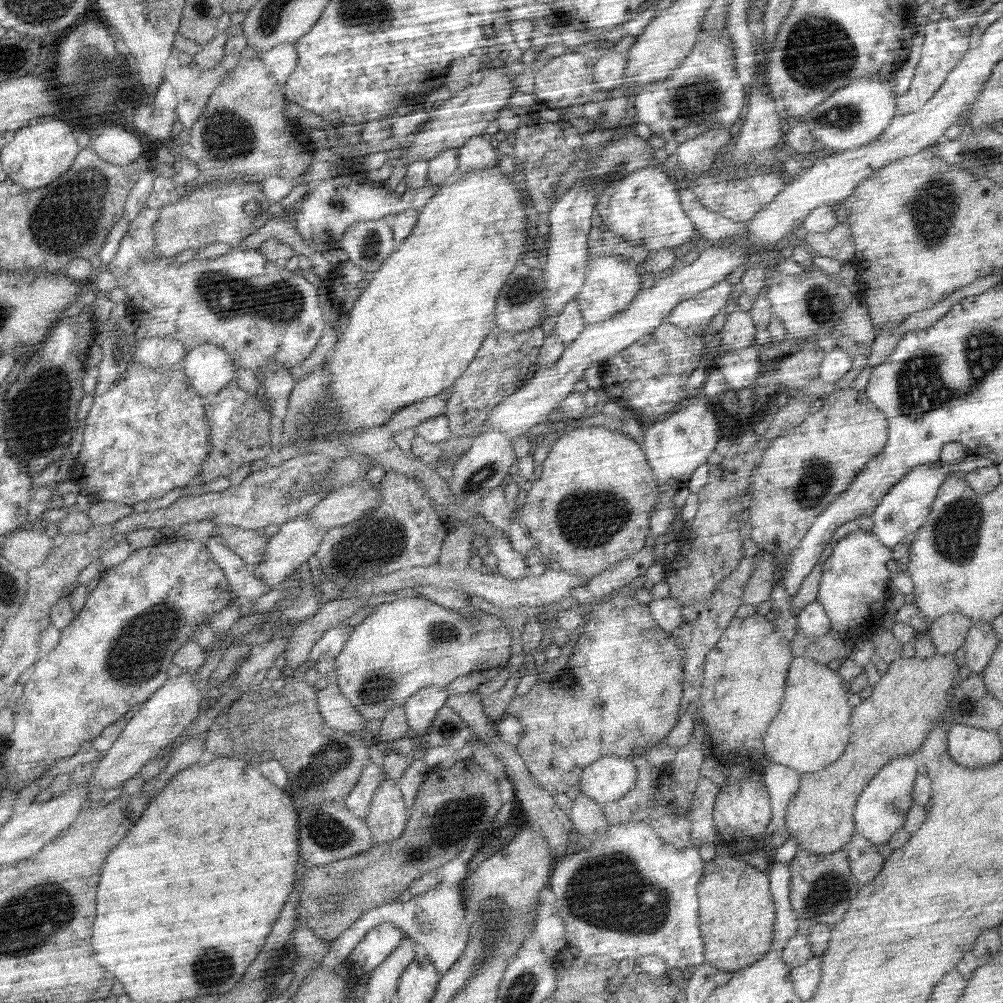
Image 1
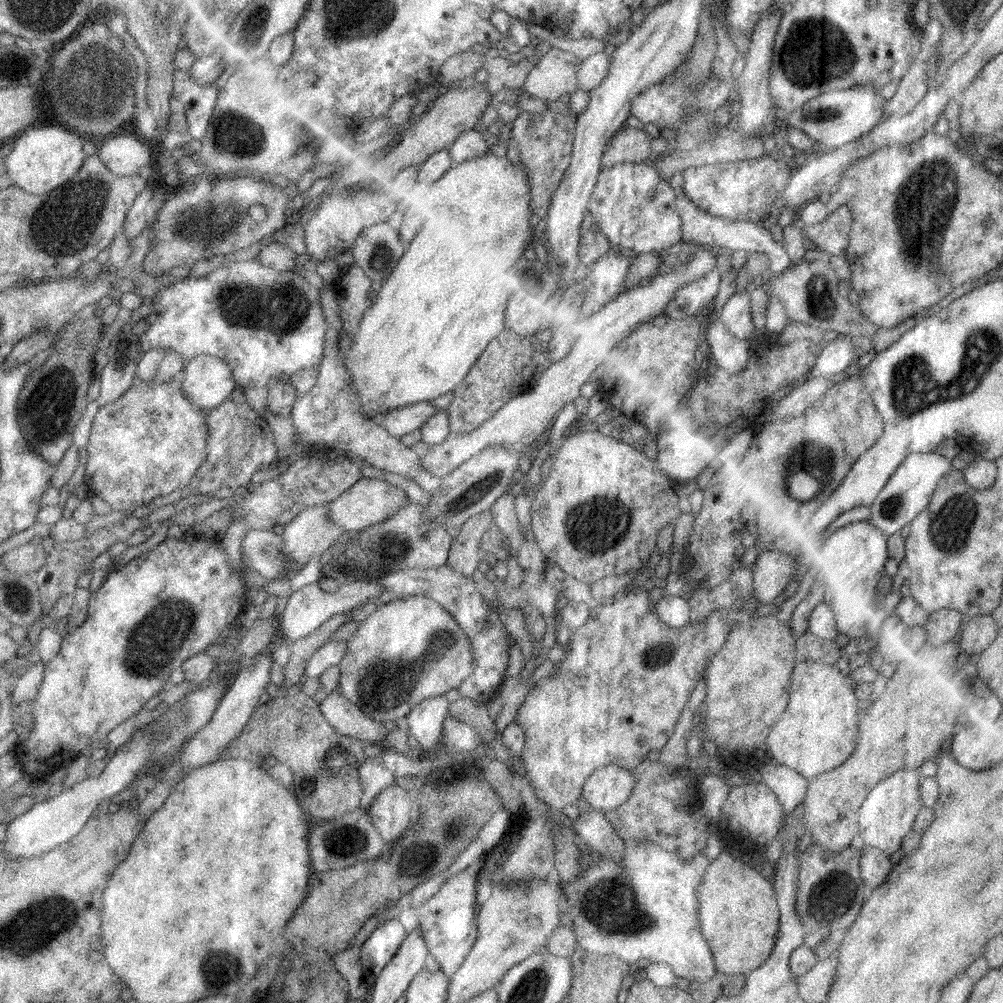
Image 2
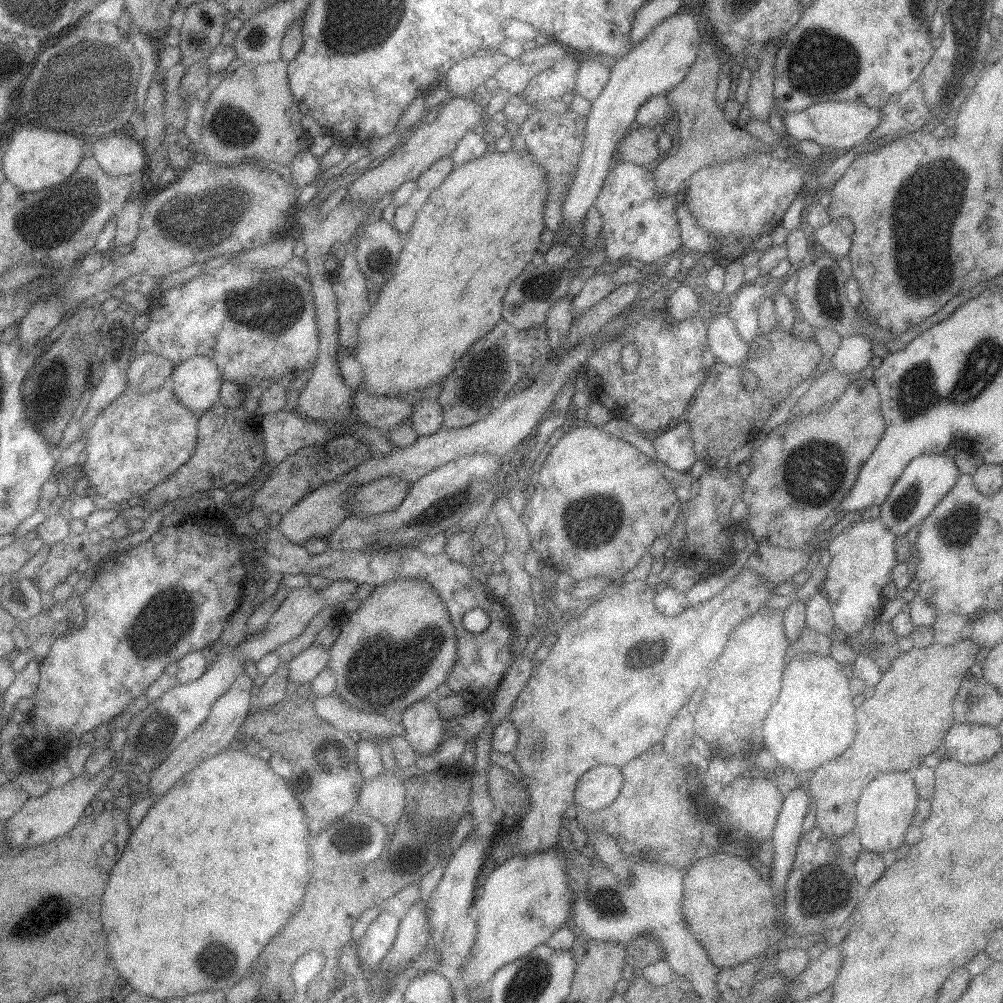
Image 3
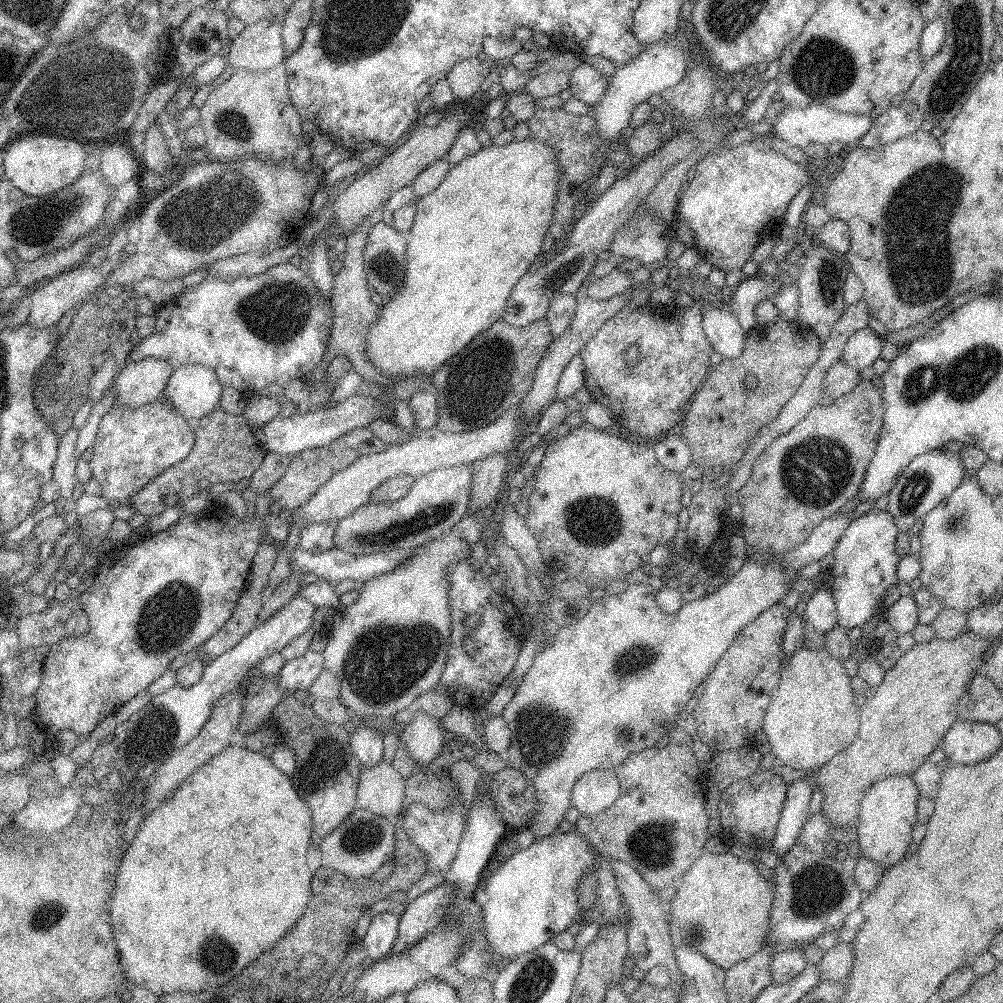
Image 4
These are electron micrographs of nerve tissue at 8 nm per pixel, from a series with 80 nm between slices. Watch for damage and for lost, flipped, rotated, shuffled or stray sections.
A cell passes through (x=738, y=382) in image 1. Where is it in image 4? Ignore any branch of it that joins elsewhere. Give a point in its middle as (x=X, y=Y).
(x=727, y=338)

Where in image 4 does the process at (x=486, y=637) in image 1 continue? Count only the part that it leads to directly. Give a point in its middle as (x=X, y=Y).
(x=391, y=646)

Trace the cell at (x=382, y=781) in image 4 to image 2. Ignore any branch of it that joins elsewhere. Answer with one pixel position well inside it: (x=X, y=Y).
(x=390, y=812)

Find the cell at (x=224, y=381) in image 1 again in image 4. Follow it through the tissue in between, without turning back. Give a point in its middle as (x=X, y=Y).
(x=196, y=390)

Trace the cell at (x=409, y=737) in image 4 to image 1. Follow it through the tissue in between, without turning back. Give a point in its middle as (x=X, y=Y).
(x=421, y=708)

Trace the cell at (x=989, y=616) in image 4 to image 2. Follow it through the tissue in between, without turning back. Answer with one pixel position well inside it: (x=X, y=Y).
(x=981, y=632)

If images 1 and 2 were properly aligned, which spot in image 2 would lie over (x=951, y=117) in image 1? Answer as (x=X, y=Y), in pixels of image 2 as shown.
(x=946, y=112)

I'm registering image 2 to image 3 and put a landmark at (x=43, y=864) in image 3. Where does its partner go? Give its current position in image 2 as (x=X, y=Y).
(x=48, y=869)

